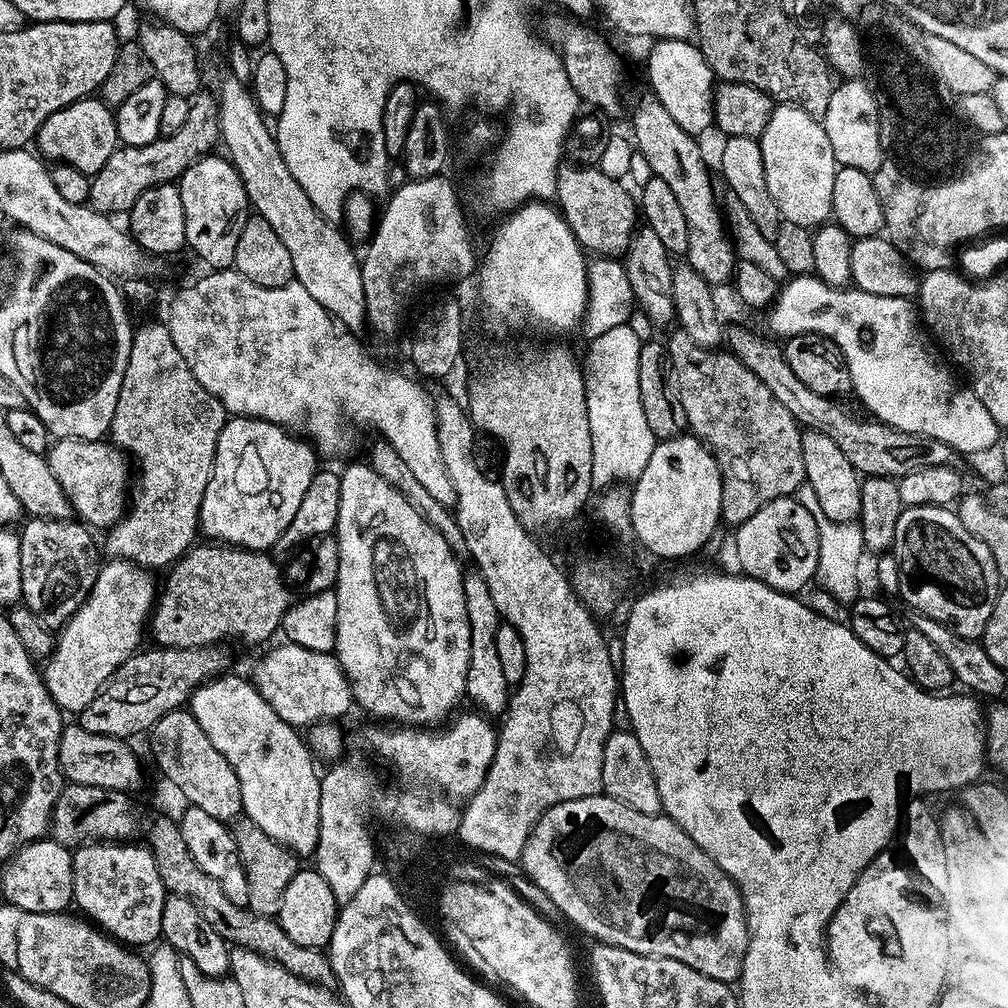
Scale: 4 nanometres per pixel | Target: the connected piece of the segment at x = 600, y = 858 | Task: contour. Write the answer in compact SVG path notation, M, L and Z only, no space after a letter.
M603 794L595 796L583 796L556 804L553 808L547 808L536 821L536 827L528 833L518 852L519 863L524 863L524 872L536 883L536 888L544 892L544 896L573 924L581 928L588 936L593 936L593 941L610 946L618 946L622 950L630 950L634 954L646 954L647 956L661 956L662 958L674 958L690 970L698 970L698 974L706 974L715 980L736 982L740 978L740 966L744 961L744 950L748 945L748 927L744 922L744 903L740 898L732 879L707 856L702 849L694 843L680 827L663 814L638 814L630 806L618 802L614 798Z

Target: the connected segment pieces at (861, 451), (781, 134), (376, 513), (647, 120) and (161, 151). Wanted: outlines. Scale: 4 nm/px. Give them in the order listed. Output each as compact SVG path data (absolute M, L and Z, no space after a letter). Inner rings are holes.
M744 328L727 329L726 348L732 355L750 370L750 374L756 375L763 384L790 410L790 414L796 419L797 424L805 429L821 432L846 454L850 466L854 466L857 472L865 477L886 476L899 478L910 474L914 470L922 470L930 466L955 465L958 453L946 442L938 442L938 438L926 438L922 434L910 434L888 424L881 424L875 418L859 420L848 412L839 408L837 401L830 396L814 394L804 383L794 375L794 370L784 357L784 349L775 339L766 340L762 336L751 336ZM775 342L777 344L775 344Z
M780 102L773 107L770 122L766 122L766 130L758 139L766 186L781 217L809 230L825 223L832 216L832 187L838 163L823 123L795 104Z
M367 463L352 464L345 472L339 473L340 478L340 497L338 498L338 518L336 519L336 527L334 529L334 537L338 546L338 576L334 591L336 594L336 602L338 604L338 616L336 618L336 647L334 655L336 661L342 666L342 670L346 674L346 678L352 684L352 699L357 709L361 708L364 712L369 712L372 716L377 716L380 722L395 722L400 726L436 726L441 722L447 721L453 715L452 707L456 704L456 699L462 696L461 689L456 688L452 684L444 684L444 680L440 676L436 676L440 672L440 668L436 664L431 664L428 660L412 660L409 664L404 664L404 648L400 645L400 636L396 633L394 625L388 621L388 616L392 620L397 620L400 624L412 624L417 620L420 624L432 624L432 628L436 633L433 634L432 640L436 643L436 660L448 672L459 673L462 666L467 665L470 658L470 626L466 618L466 606L464 603L464 578L465 573L460 572L460 564L457 553L453 552L450 545L446 542L446 538L442 538L442 534L438 534L438 530L434 530L434 526L430 526L430 522L426 522L426 518L418 510L414 510L410 506L410 502L400 493L394 486L390 486L390 482L386 482L386 478L382 478Z
M651 94L640 96L633 102L630 136L634 141L635 151L649 162L653 176L662 178L662 182L666 182L666 186L674 190L674 198L678 198L678 206L682 206L682 214L686 214L686 230L690 230L686 263L707 284L728 284L733 279L733 269L738 257L726 231L718 200L716 204L716 196L712 193L712 180L708 177L704 156L696 145L697 137L682 130L682 126L678 126L678 122L670 118L666 106L662 106L662 102L658 102L658 98Z
M201 91L189 103L186 122L182 122L176 132L167 133L163 139L149 140L146 146L125 144L117 147L116 152L110 154L106 166L91 177L92 189L88 195L91 207L105 214L127 214L143 192L159 184L179 181L182 173L194 166L194 162L209 155L215 149L212 147L221 143L220 105L215 95L207 91Z

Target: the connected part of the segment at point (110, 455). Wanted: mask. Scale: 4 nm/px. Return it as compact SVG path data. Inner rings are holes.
M60 438L49 447L46 459L54 478L58 478L58 486L62 486L66 498L72 504L73 513L79 516L80 512L79 519L85 525L107 530L120 521L130 496L129 461L111 443Z

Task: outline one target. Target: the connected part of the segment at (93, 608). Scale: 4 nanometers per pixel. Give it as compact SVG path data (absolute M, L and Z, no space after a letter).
M115 558L99 569L84 603L59 629L51 657L42 664L44 684L54 702L65 713L78 714L111 680L112 675L141 647L146 621L158 595L158 580L147 568Z

